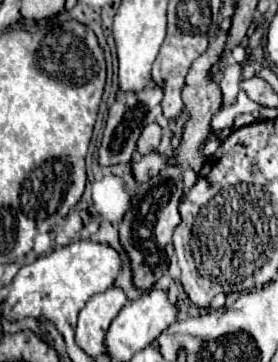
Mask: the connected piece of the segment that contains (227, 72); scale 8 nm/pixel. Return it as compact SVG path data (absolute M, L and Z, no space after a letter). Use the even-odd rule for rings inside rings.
M240 63L228 65L222 73L222 79L220 79L222 107L236 103L236 97L238 97L238 91L240 91L240 81L242 81L242 65Z

